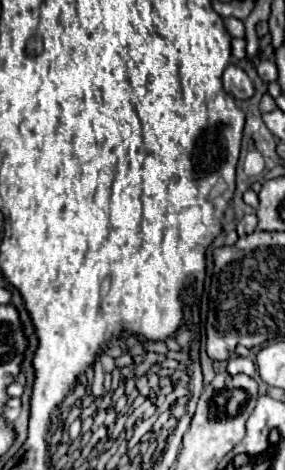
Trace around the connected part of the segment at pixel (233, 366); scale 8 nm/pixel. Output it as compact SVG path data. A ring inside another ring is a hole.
M246 357L230 358L228 361L228 373L232 374L246 374L250 377L253 377L256 373L256 366L253 361L249 360Z

